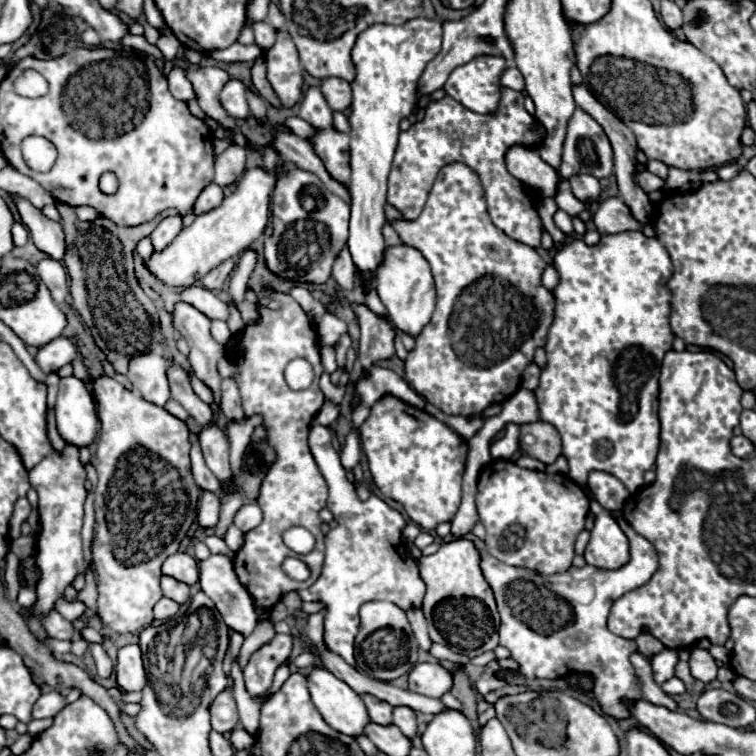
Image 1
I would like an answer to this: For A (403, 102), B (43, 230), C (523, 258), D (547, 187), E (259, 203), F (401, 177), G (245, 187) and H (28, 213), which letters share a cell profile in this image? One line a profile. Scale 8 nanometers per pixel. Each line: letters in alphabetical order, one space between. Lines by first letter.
A
B H
C
D
E G
F

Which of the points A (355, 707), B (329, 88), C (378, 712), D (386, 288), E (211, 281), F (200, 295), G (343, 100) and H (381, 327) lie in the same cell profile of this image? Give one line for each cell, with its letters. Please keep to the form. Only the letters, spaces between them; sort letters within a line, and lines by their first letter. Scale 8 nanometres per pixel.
A
B G
C
D
E
F
H

